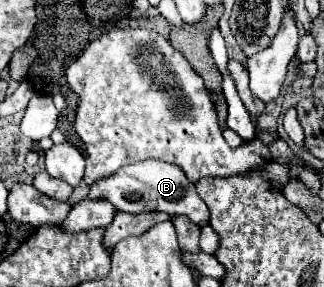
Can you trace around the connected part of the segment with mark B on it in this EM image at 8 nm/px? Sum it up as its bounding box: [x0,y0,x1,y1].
[90,159,210,227]

